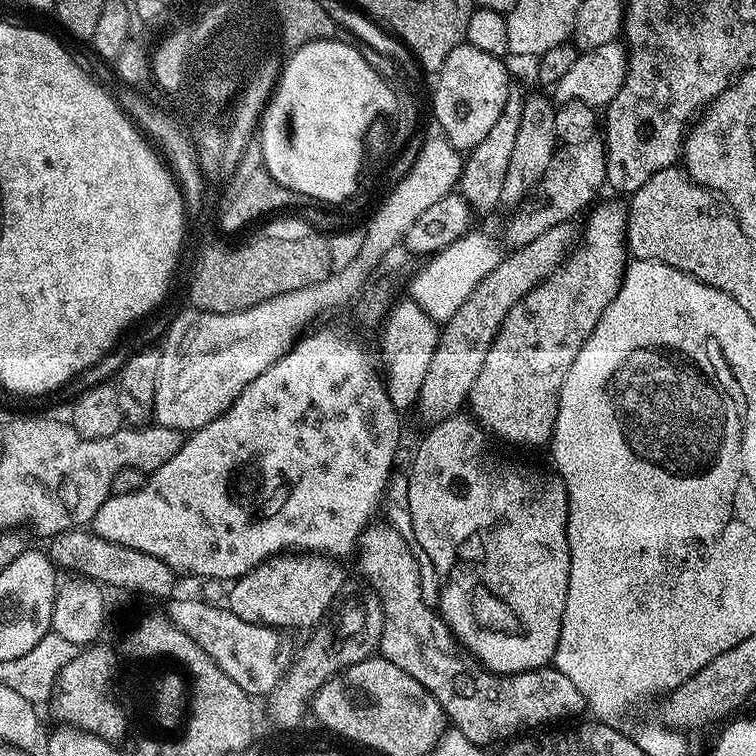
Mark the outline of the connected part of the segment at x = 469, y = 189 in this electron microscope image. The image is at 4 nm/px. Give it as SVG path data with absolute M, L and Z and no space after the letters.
M509 91L506 106L502 106L502 114L498 114L498 122L494 122L494 127L486 133L486 138L482 138L482 142L478 142L478 146L474 146L463 157L464 169L460 172L458 192L477 217L488 216L496 207L501 207L502 186L505 185L506 170L509 169L510 157L513 156L514 141L521 129L525 99L525 93Z

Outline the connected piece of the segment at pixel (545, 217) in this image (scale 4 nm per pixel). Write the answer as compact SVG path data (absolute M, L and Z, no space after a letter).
M593 138L586 142L557 147L549 168L531 193L530 199L511 213L513 216L504 228L504 240L509 244L507 247L512 250L521 248L534 242L538 234L546 234L546 230L554 226L569 223L576 218L572 216L578 215L580 211L583 213L597 199L595 196L605 184L606 154L603 139Z

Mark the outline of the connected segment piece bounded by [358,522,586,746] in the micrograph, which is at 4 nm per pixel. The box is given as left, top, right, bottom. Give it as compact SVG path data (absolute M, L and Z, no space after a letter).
M373 522L364 529L358 545L360 556L360 572L368 579L367 587L375 592L382 602L384 611L384 629L380 639L379 655L384 656L394 666L406 670L414 682L418 682L436 699L451 727L457 732L466 734L470 742L481 746L499 745L511 741L529 730L540 730L552 726L555 720L568 720L581 711L585 711L586 703L582 694L578 694L578 686L566 678L555 666L535 668L525 672L515 672L502 676L485 668L479 660L461 650L456 642L456 636L448 628L448 623L440 617L439 611L433 605L427 604L422 598L422 582L418 574L418 558L414 558L412 545L394 530L387 522Z

